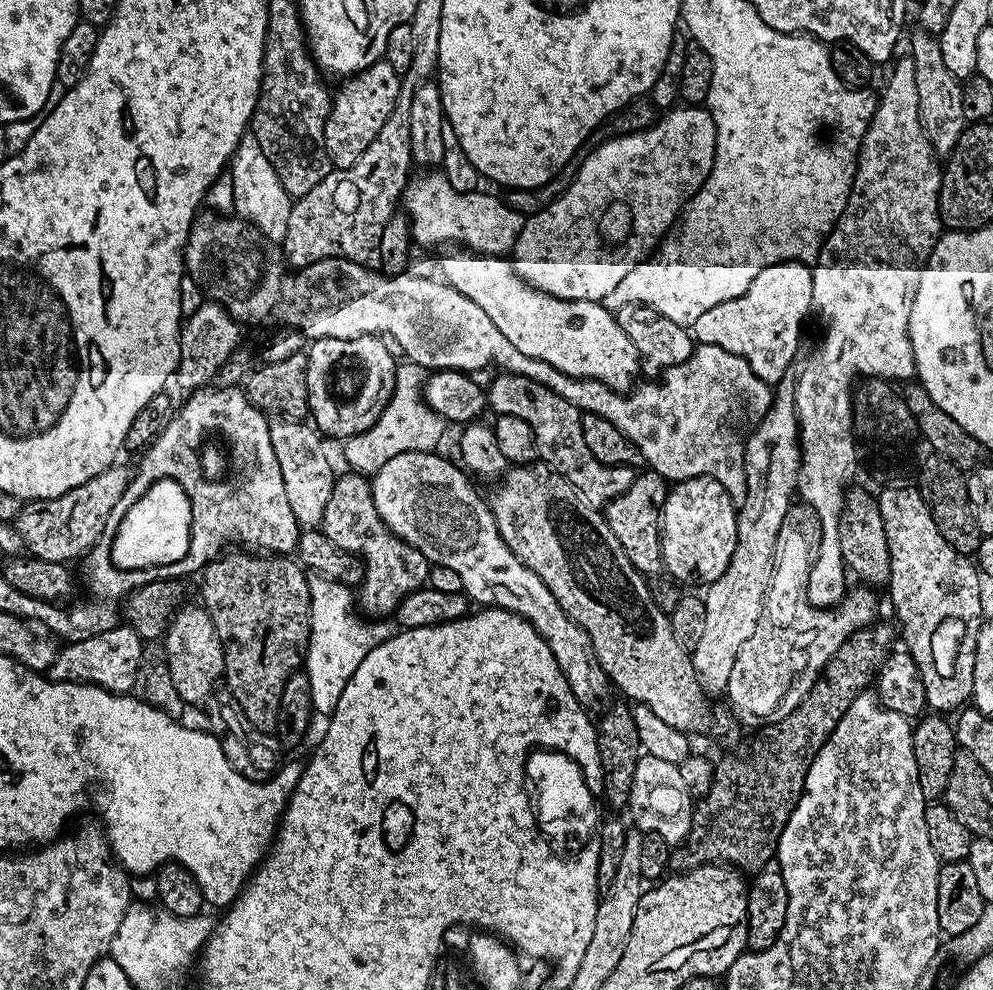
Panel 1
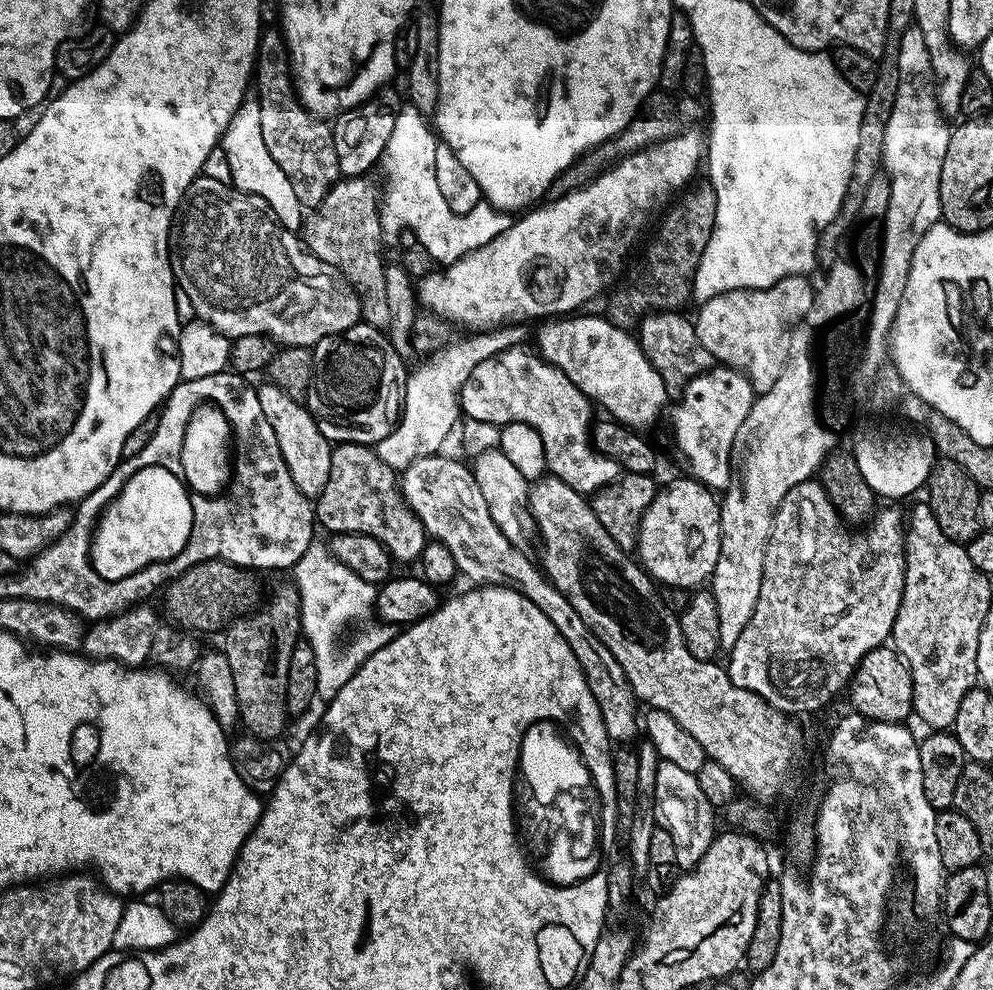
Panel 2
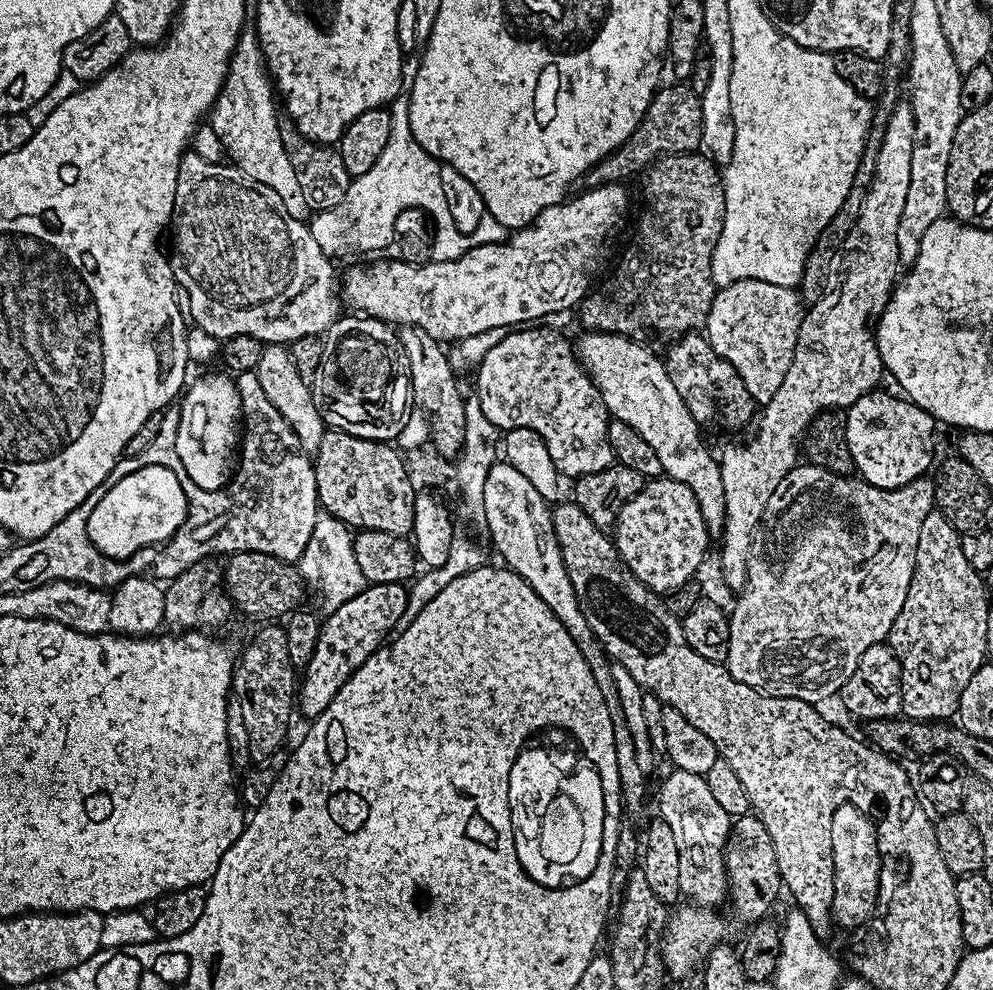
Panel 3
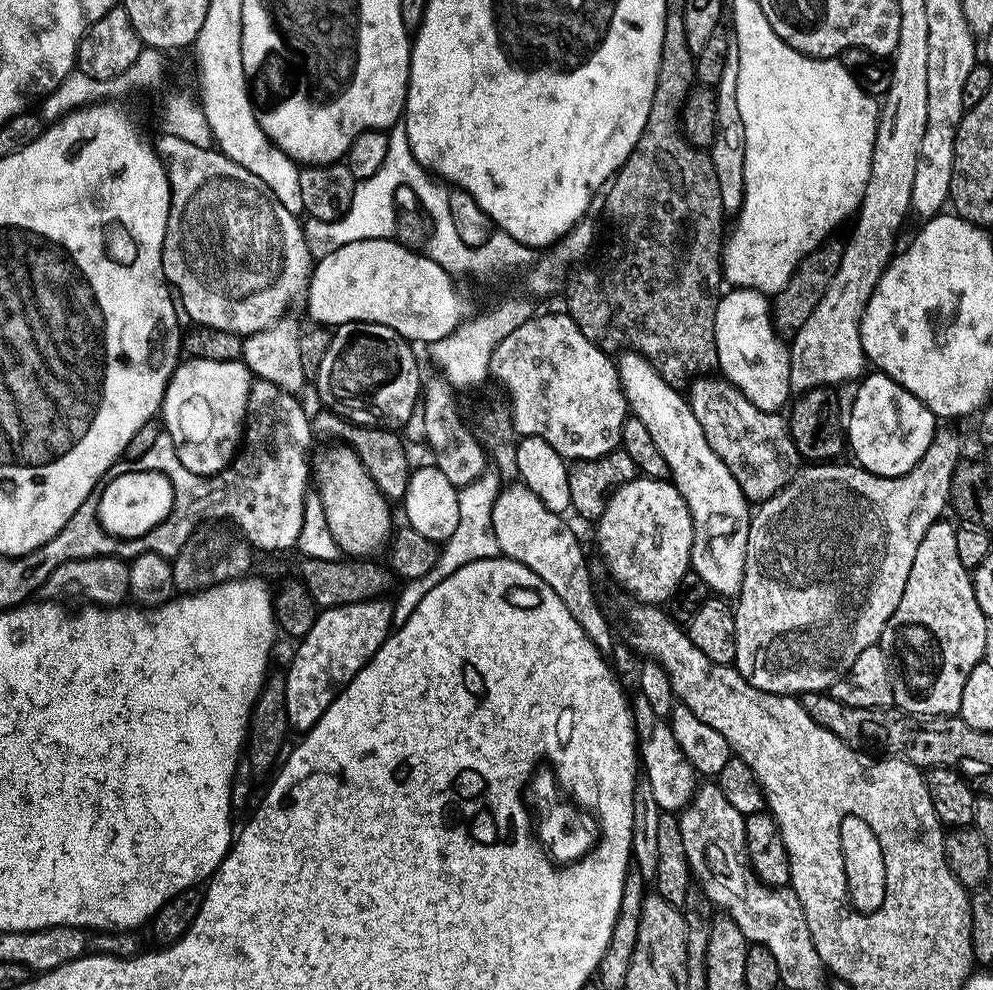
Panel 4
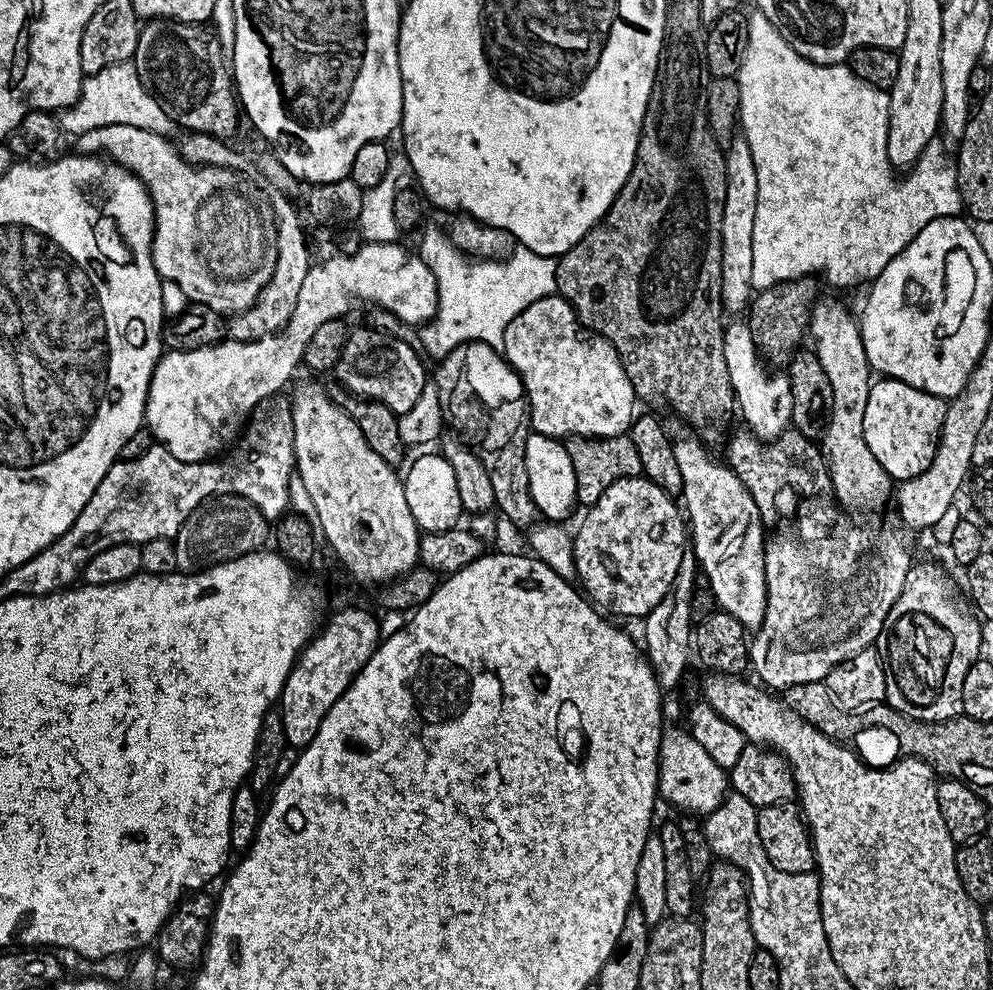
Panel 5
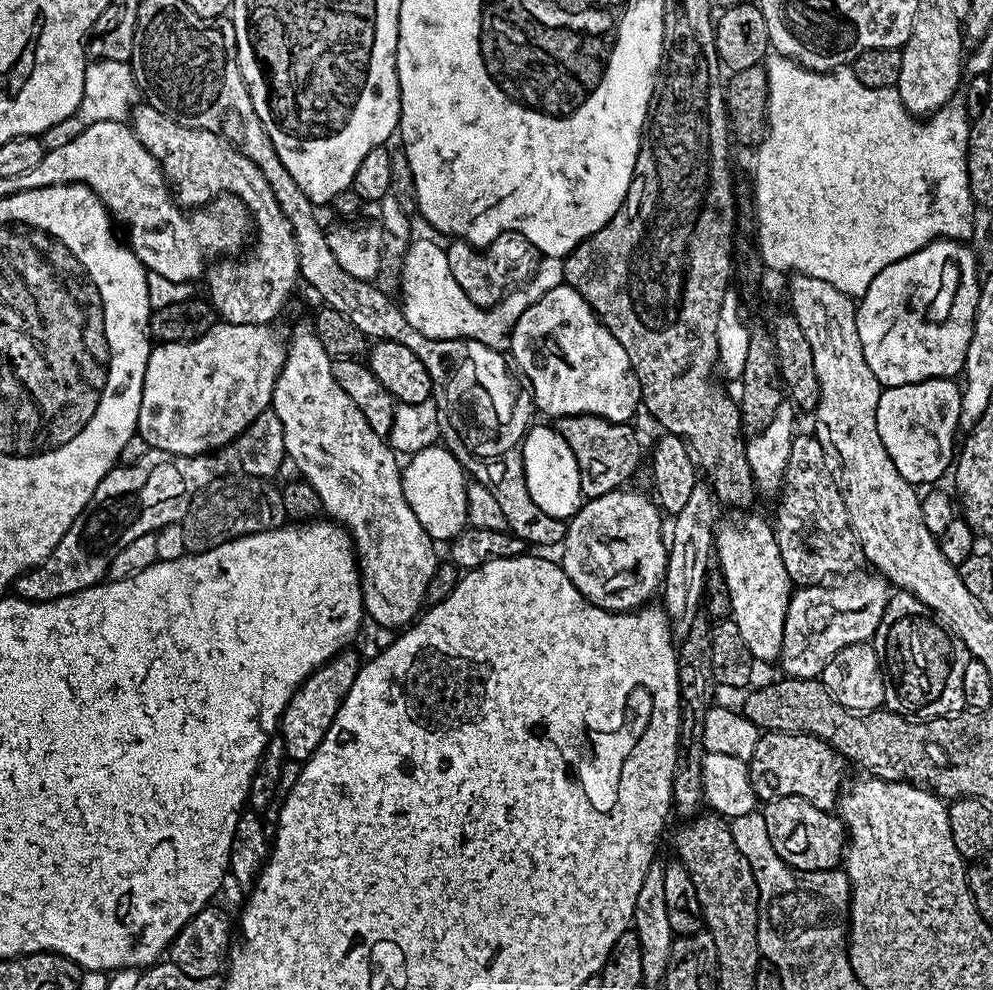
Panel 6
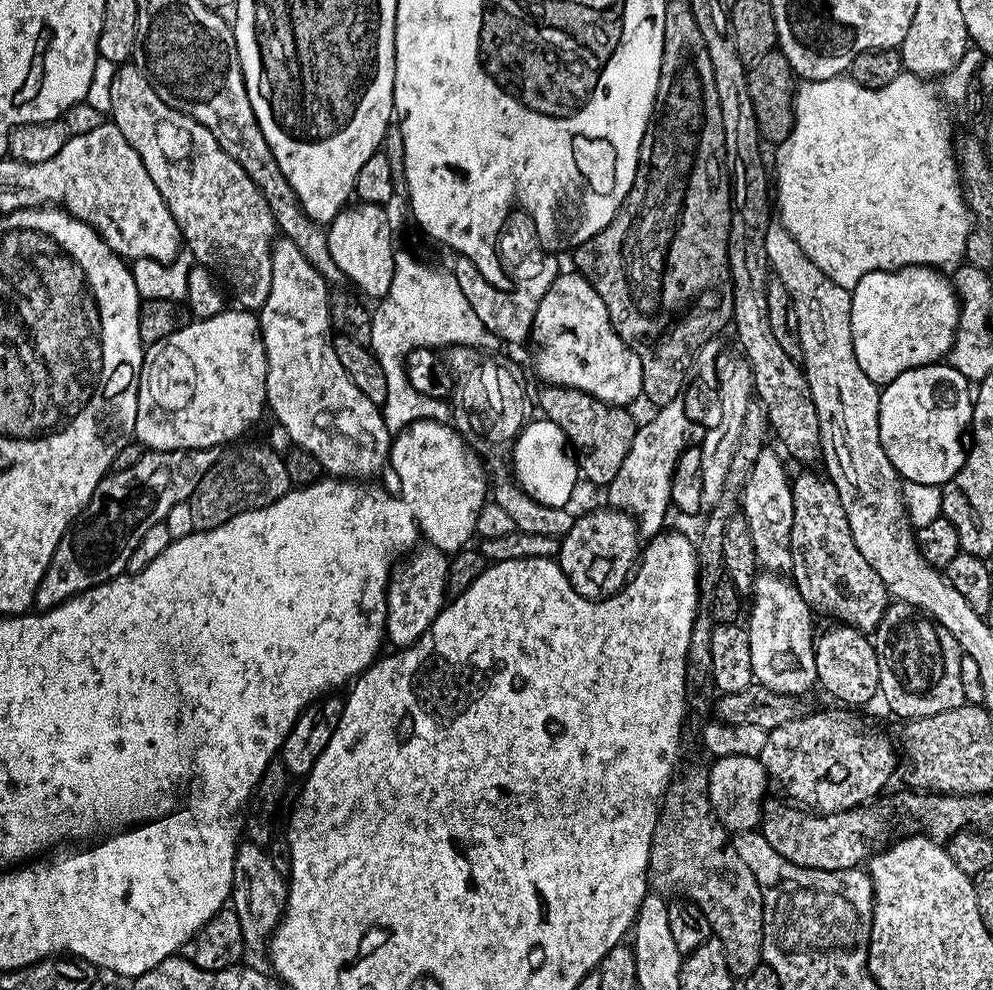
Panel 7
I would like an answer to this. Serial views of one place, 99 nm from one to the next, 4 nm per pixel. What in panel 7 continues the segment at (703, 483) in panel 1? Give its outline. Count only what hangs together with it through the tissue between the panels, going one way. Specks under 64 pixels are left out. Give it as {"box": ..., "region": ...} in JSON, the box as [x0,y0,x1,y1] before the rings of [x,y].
{"box":[558,506,642,600],"region":[[[611,506],[603,507],[597,512],[588,512],[585,516],[577,515],[573,519],[570,530],[560,540],[558,553],[560,569],[566,574],[570,586],[578,595],[587,596],[590,600],[602,600],[623,588],[628,577],[632,575],[642,551],[642,537],[636,530],[636,521]]]}

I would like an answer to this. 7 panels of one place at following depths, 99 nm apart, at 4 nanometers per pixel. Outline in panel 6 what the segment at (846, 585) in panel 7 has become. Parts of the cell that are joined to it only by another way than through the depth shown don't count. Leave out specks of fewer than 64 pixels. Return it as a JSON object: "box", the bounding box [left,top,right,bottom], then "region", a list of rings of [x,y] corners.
{"box":[774,434,862,586],"region":[[[815,434],[800,435],[792,438],[784,487],[778,493],[780,509],[774,519],[774,531],[782,562],[793,585],[816,586],[827,581],[824,579],[831,572],[855,573],[855,568],[862,564],[862,553],[848,520],[844,493],[833,469],[832,472],[828,469],[829,449],[818,442]]]}

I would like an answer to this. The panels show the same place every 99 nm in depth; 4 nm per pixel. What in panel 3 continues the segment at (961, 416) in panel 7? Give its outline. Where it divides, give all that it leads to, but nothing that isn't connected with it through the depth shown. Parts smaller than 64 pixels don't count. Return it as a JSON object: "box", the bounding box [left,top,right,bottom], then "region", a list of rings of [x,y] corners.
{"box":[844,390,937,488],"region":[[[873,390],[866,393],[858,402],[854,402],[846,410],[844,425],[846,426],[846,442],[850,446],[850,454],[855,471],[867,482],[879,488],[901,488],[911,480],[921,479],[932,464],[932,439],[936,436],[937,421],[931,414],[922,410],[903,395],[891,396],[888,392]]]}

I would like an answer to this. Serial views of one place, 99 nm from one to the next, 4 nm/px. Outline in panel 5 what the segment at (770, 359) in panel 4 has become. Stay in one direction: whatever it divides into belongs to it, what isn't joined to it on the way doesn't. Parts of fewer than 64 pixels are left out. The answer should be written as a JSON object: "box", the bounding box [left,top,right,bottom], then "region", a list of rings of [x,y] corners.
{"box":[724,319,794,442],"region":[[[733,319],[732,325],[724,328],[726,370],[730,370],[730,382],[736,395],[735,407],[744,415],[747,431],[761,442],[771,442],[783,434],[792,422],[794,397],[790,394],[787,375],[777,374],[766,367],[760,349],[743,319]]]}

